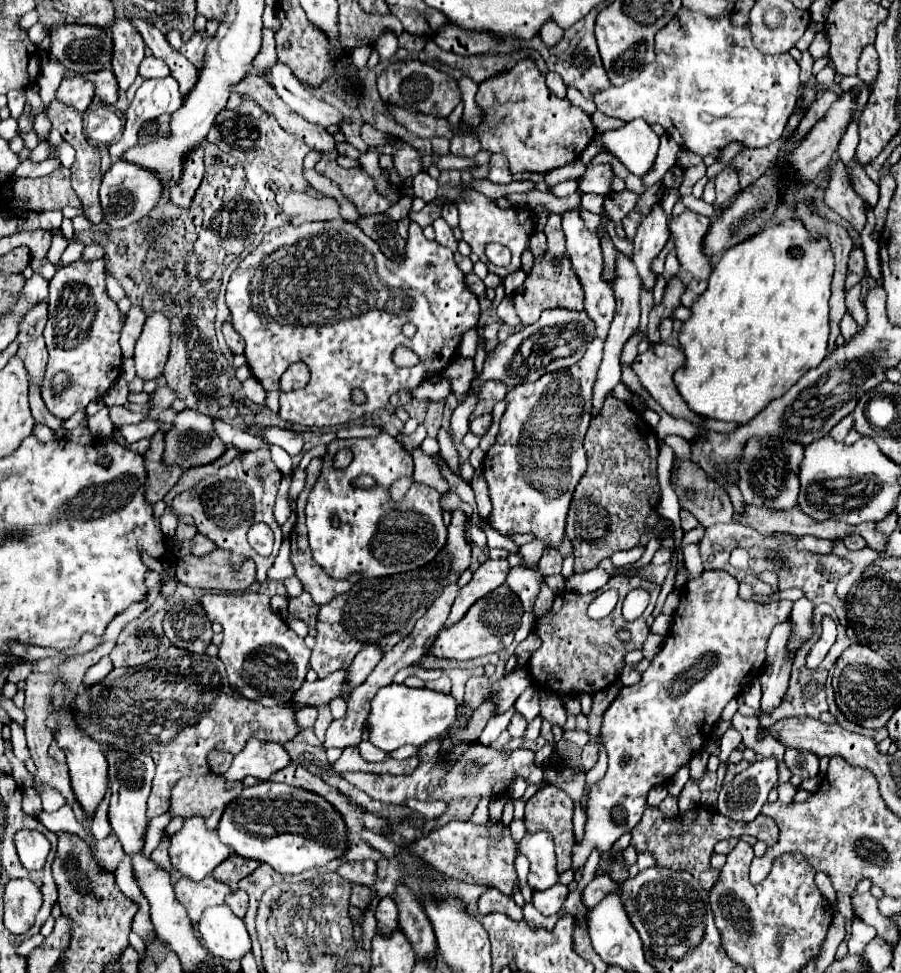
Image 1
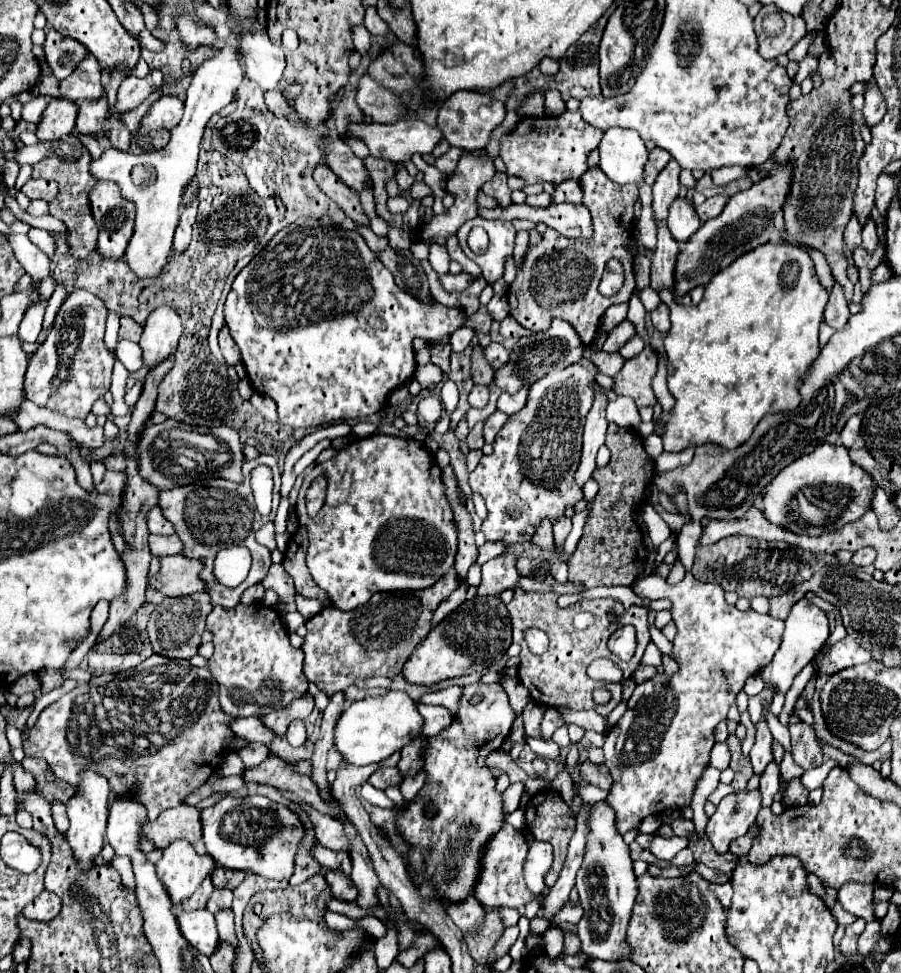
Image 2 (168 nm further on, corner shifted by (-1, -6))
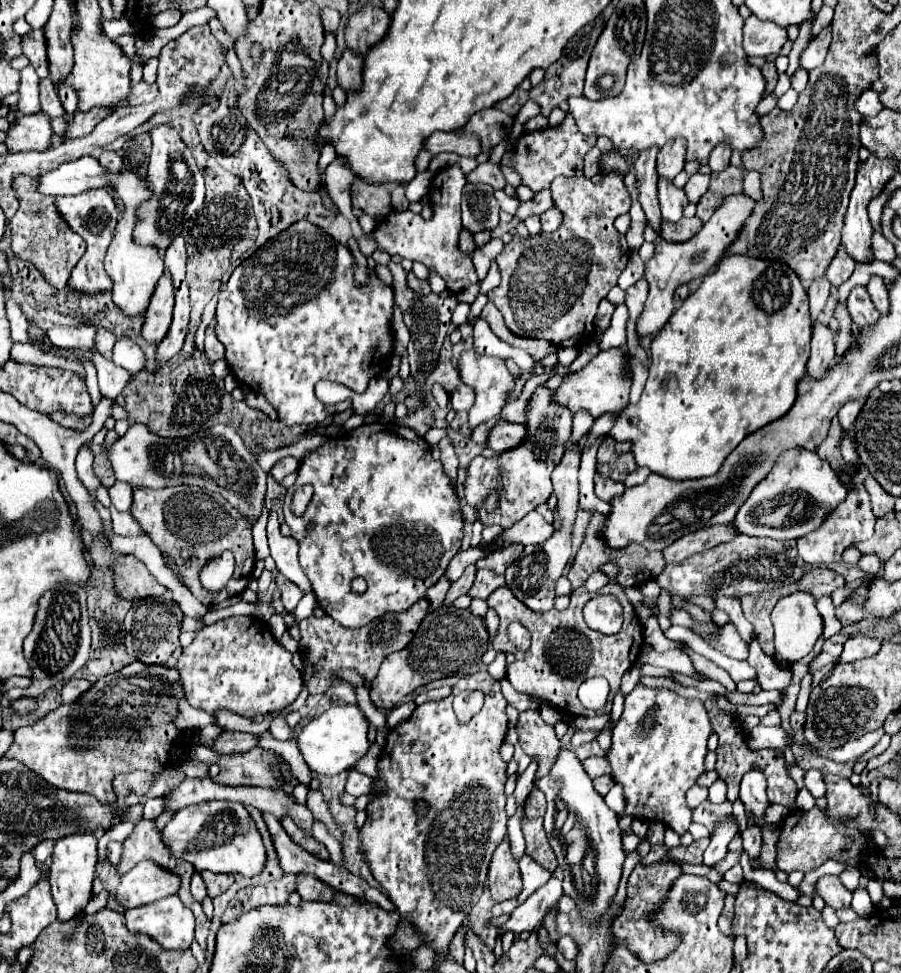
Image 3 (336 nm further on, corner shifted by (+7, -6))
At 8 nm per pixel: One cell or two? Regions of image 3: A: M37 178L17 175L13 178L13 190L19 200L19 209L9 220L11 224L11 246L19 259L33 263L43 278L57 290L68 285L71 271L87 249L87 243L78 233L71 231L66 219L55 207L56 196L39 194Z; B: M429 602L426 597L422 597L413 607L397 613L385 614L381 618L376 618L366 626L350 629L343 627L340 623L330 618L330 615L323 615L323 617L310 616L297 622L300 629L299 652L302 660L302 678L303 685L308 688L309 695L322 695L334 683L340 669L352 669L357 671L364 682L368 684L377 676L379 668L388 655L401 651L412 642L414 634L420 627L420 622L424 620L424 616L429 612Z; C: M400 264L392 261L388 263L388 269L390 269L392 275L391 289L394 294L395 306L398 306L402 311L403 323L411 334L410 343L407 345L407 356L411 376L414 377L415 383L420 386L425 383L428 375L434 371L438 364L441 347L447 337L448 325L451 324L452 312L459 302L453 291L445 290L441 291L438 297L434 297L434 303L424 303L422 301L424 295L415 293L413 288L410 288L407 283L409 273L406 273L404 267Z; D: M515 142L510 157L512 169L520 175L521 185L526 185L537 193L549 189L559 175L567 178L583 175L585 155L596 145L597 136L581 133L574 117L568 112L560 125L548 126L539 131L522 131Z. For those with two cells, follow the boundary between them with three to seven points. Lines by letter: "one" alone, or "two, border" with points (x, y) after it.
A: one
B: one
C: one
D: one

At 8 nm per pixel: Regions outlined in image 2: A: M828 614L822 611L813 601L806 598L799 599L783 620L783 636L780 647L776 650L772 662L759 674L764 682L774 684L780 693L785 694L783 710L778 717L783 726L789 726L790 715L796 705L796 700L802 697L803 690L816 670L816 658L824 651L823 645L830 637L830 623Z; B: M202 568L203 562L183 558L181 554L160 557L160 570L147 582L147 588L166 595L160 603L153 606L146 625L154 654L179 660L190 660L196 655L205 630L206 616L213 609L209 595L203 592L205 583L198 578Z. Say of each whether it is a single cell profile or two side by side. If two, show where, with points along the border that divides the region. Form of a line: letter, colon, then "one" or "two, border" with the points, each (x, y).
A: two, border (815, 661), (813, 659), (801, 669), (792, 679), (785, 694)
B: two, border (202, 592), (197, 591), (185, 595), (166, 596)

